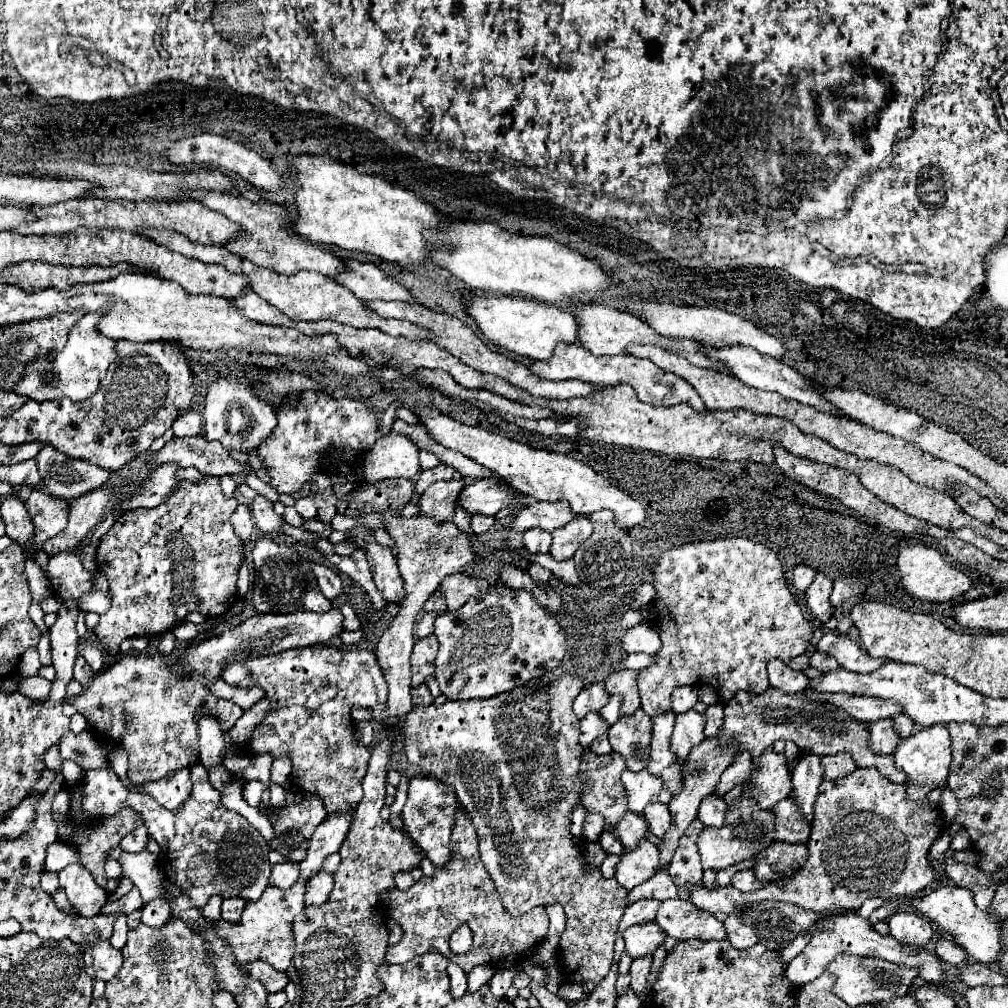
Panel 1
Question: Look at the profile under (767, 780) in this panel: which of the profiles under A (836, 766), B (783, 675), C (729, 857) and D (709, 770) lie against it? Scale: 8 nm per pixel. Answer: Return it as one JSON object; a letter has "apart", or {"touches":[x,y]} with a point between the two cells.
{"A":"apart","B":"apart","C":{"touches":[757,801]},"D":"apart"}

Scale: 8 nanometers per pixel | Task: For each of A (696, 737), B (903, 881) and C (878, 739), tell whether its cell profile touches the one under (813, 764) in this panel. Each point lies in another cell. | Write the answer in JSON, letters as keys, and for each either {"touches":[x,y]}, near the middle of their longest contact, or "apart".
{"A":"apart","B":{"touches":[815,799]},"C":"apart"}

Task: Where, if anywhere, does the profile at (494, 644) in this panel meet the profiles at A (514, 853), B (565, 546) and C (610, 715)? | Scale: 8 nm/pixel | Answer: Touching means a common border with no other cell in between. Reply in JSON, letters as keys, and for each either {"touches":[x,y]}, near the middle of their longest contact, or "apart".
{"A":{"touches":[494,695]},"B":"apart","C":"apart"}

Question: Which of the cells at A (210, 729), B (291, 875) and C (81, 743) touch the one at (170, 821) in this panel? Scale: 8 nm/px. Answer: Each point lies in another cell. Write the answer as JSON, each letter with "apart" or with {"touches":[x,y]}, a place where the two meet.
{"A":{"touches":[203,767]},"B":{"touches":[269,874]},"C":{"touches":[97,769]}}

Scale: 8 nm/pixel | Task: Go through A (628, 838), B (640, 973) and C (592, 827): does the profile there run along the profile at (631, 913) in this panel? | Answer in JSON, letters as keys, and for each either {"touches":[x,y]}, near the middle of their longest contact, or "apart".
{"A":"apart","B":"apart","C":"apart"}

